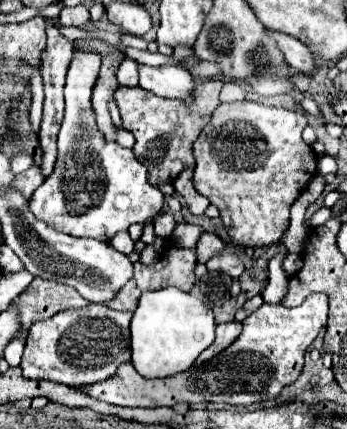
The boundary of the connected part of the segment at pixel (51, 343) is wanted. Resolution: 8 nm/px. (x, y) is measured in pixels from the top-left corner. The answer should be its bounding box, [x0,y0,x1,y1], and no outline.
[21,304,131,386]

